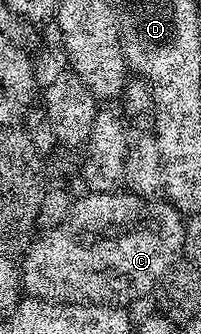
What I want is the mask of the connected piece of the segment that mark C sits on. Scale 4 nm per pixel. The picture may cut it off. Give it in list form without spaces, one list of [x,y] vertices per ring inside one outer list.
[[[128,190],[116,192],[89,192],[72,201],[70,212],[63,222],[49,231],[42,231],[34,239],[33,243],[25,249],[23,259],[20,261],[21,286],[22,289],[34,300],[54,300],[60,304],[108,304],[110,306],[129,306],[132,300],[141,300],[145,295],[156,289],[157,283],[167,274],[167,270],[182,259],[183,234],[185,233],[185,220],[180,212],[172,204],[161,198],[148,200],[137,196]]]

